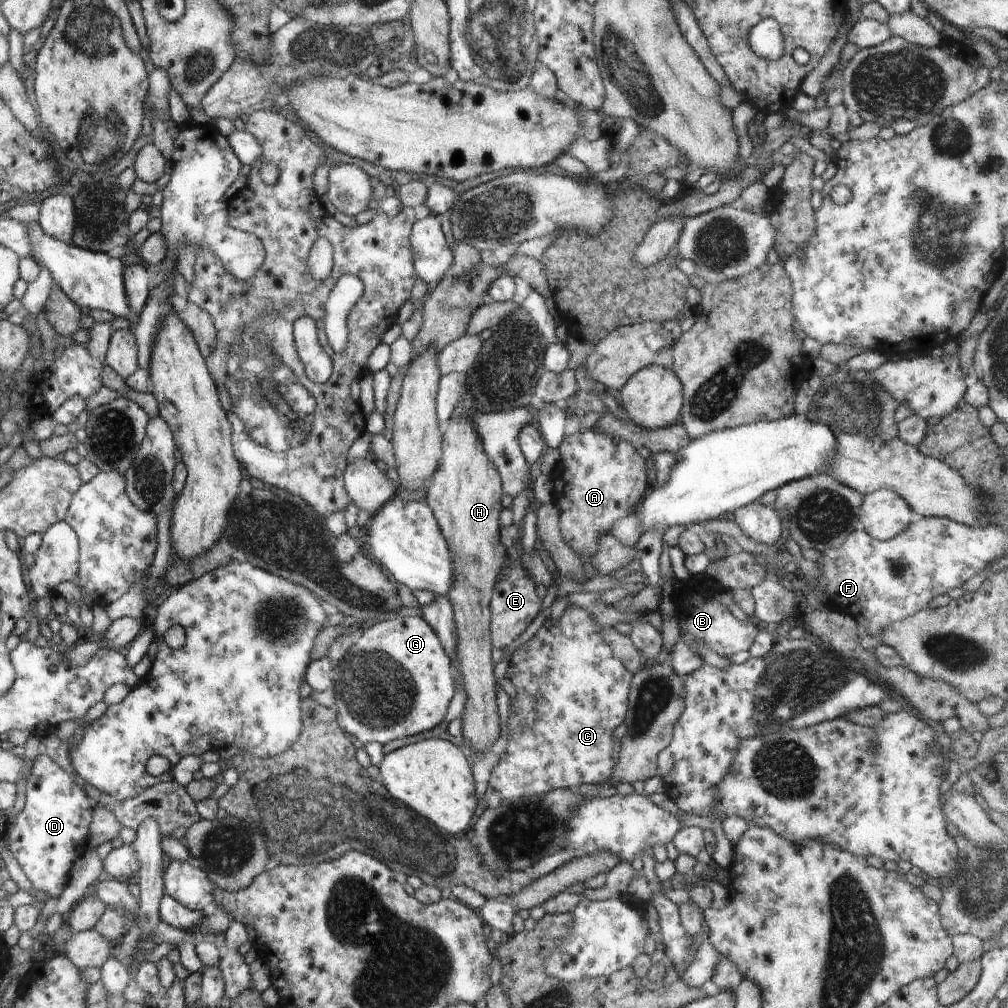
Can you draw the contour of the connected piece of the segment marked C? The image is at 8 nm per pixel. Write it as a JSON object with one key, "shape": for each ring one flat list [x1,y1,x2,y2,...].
{"shape":[[570,603,557,622,551,621,548,617,536,634,512,654,506,677,510,678,512,684,514,684,516,696,510,697,505,708,510,711,509,717,506,719,506,726,503,728,506,731,506,748,500,755,498,762,494,765,489,776,490,788,498,792,501,802,508,801,509,803,514,803,526,797,544,797,546,794,550,794,549,791,554,789,563,788,570,790,570,788,578,788,581,784,610,784,611,780,609,778,617,762,616,758,618,758,621,740,614,738,614,729,625,722,629,688,633,674,613,653,608,643,603,641,602,634,604,629,604,627,599,626,595,621,592,621,592,614,590,612]]}

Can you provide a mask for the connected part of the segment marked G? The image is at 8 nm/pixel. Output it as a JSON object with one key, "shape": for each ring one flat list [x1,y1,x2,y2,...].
{"shape":[[406,612,398,614,398,616,388,621,373,622,371,627,362,630,356,642,345,652,345,655,334,666,336,685,332,692,335,698,334,707,337,710,337,719,340,728,359,745,363,746,369,742,379,742,381,745,388,744,390,740,402,740,402,738,410,738,410,736,418,736,426,730,431,730,445,719,448,705,455,693,455,680,452,673,452,664,450,657,444,650,438,635,434,629,422,618,420,613]]}

